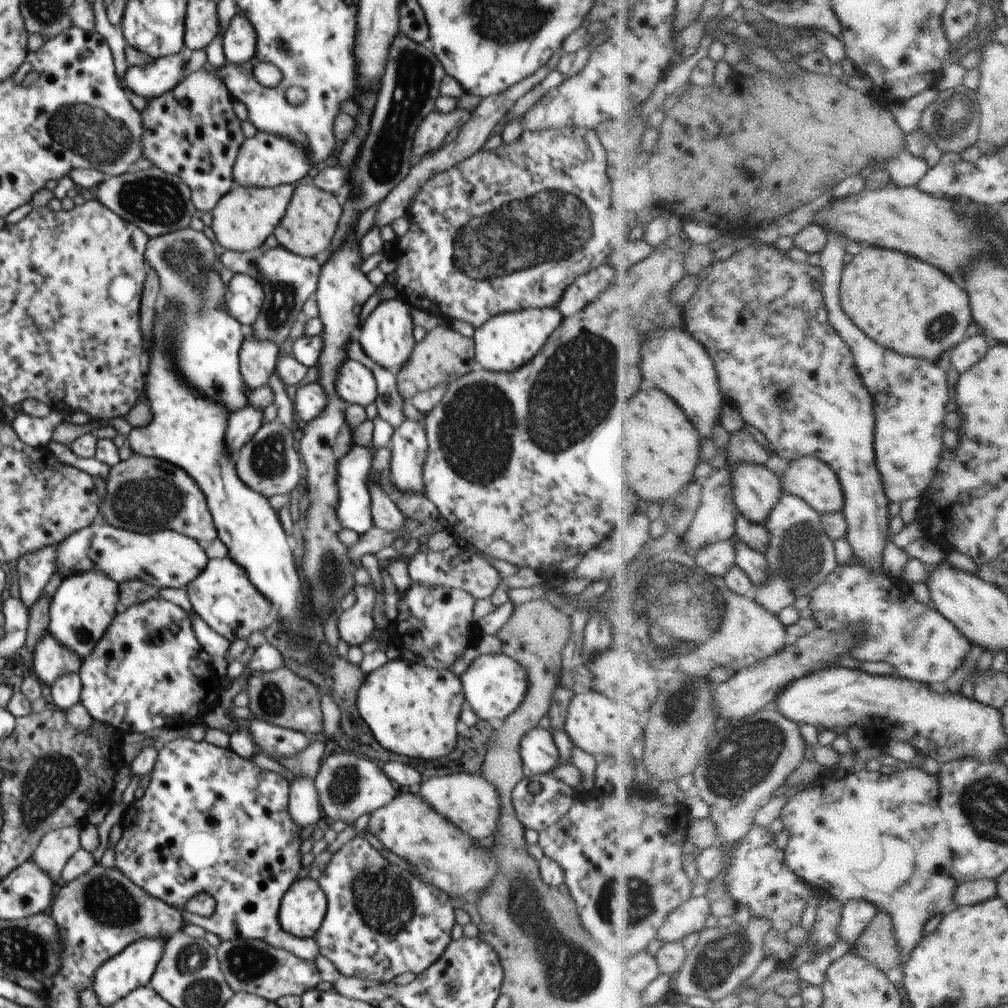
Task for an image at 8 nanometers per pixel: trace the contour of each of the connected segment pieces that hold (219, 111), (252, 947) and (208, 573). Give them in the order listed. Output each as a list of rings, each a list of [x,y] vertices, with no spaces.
[[[201,68],[199,71],[191,73],[189,76],[185,76],[170,92],[164,93],[162,96],[156,97],[155,99],[148,100],[145,110],[141,113],[143,116],[143,156],[150,159],[154,165],[161,168],[171,175],[178,175],[191,190],[191,198],[194,206],[198,210],[198,214],[203,212],[211,212],[216,206],[216,203],[224,196],[227,192],[236,185],[235,178],[233,177],[233,166],[236,162],[242,143],[246,140],[247,136],[243,133],[241,127],[241,120],[236,116],[233,99],[226,88],[226,85],[216,76],[213,72],[206,71]]]
[[[260,939],[222,941],[216,948],[222,972],[231,989],[252,993],[272,1002],[285,996],[302,996],[322,981],[315,961],[302,960],[283,948],[276,948]]]
[[[229,556],[209,559],[206,568],[191,583],[188,583],[184,589],[187,591],[192,604],[192,612],[202,618],[214,632],[226,638],[228,642],[234,642],[235,640],[246,641],[252,632],[262,633],[268,628],[264,625],[264,618],[270,614],[273,604],[269,602],[267,596],[262,595],[251,583],[244,568],[236,564],[236,561]]]

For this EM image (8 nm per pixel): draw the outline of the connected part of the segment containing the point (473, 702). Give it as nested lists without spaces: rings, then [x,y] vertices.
[[[504,653],[480,655],[461,677],[466,708],[472,708],[482,720],[504,720],[510,716],[526,698],[528,692],[527,670]]]

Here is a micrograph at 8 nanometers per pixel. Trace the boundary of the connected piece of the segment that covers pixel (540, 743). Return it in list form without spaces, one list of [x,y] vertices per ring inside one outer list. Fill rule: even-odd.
[[[541,727],[529,730],[519,742],[519,753],[524,765],[528,766],[534,775],[552,772],[560,764],[558,748],[549,729]]]

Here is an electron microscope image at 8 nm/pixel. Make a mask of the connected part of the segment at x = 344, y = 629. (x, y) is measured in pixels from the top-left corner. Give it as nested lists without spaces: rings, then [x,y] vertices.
[[[373,584],[355,585],[355,605],[340,611],[337,626],[340,638],[349,646],[360,646],[368,641],[374,632],[375,624],[372,609],[376,600]]]

